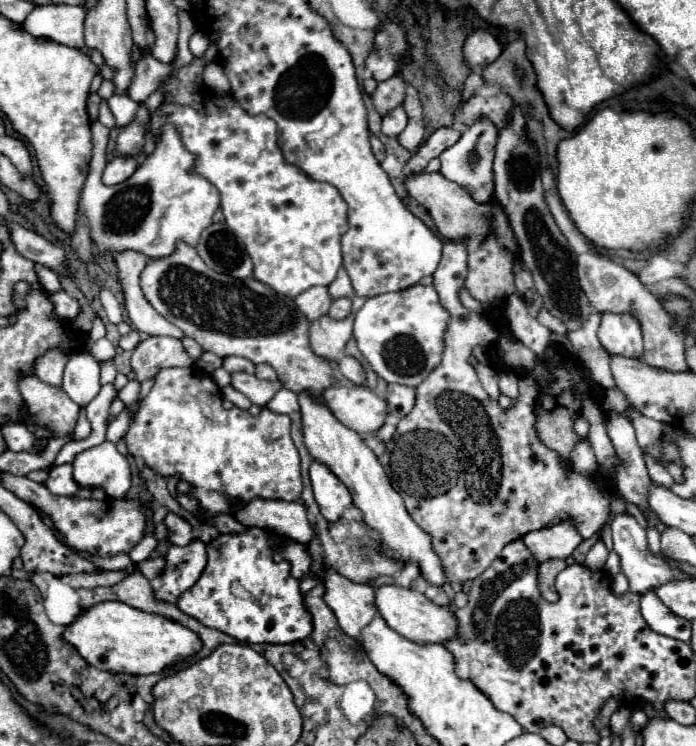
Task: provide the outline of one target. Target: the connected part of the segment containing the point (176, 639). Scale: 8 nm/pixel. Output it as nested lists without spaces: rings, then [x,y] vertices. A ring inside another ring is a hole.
[[[100,602],[84,608],[82,614],[66,626],[62,640],[78,650],[78,654],[94,668],[114,674],[154,674],[166,666],[192,656],[200,650],[200,638],[186,626],[158,616],[136,610],[122,602]]]

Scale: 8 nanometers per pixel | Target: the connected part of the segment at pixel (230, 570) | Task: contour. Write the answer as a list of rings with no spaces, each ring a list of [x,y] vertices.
[[[248,528],[244,534],[220,534],[216,540],[212,540],[208,550],[208,564],[198,578],[198,582],[186,590],[178,598],[178,608],[196,618],[200,624],[208,628],[216,628],[240,642],[248,644],[290,644],[296,640],[304,640],[312,632],[312,620],[310,614],[304,608],[304,594],[298,588],[298,580],[290,576],[290,564],[284,560],[276,564],[272,560],[272,544],[274,538],[266,536],[260,528]]]

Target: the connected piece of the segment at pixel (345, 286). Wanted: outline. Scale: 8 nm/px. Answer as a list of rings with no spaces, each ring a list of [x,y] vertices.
[[[340,268],[338,278],[328,286],[328,292],[330,292],[330,296],[332,296],[334,300],[336,300],[336,298],[352,298],[352,296],[354,296],[352,282],[350,282],[348,274],[344,272],[344,268]]]

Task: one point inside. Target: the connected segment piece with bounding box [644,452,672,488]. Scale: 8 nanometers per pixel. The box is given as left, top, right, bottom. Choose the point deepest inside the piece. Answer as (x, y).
(658, 473)

